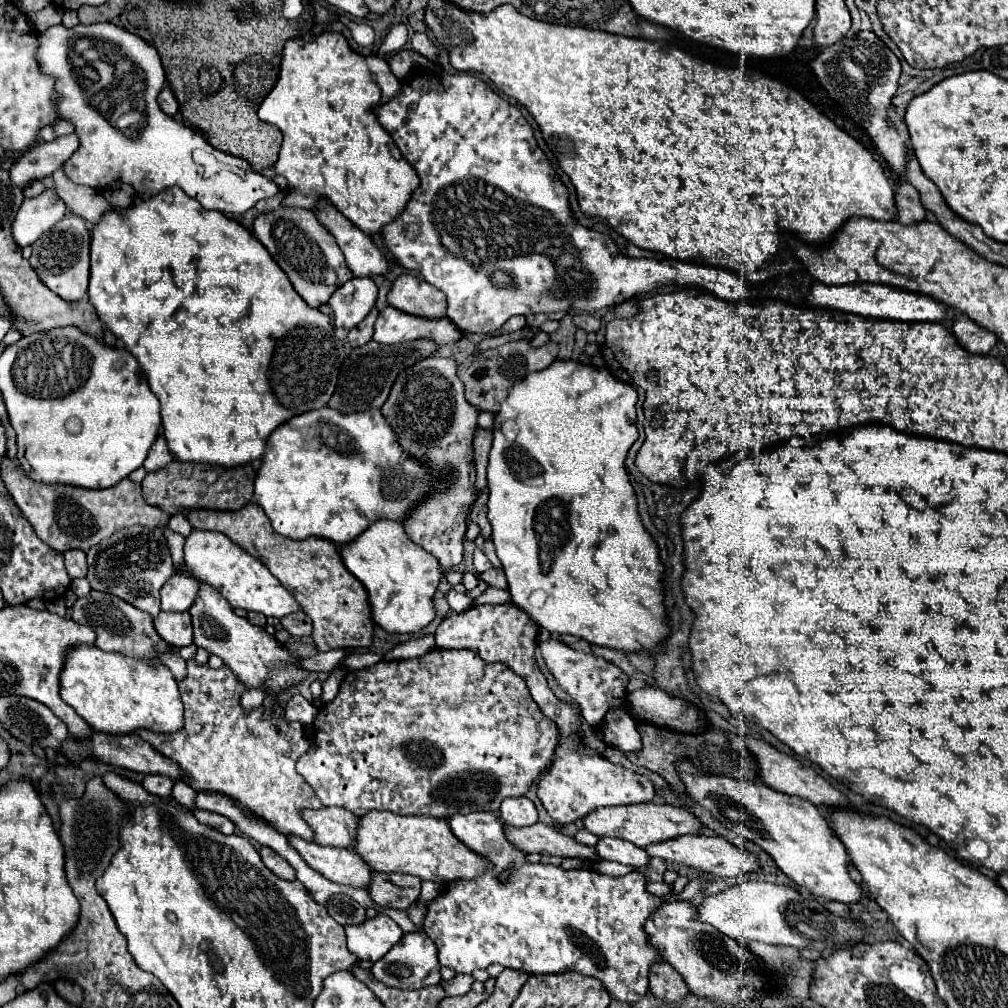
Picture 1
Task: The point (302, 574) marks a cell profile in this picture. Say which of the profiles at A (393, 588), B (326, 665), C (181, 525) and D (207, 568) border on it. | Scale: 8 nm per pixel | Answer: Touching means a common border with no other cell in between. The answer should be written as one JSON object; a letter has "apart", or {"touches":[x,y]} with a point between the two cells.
{"A":{"touches":[359,581]},"B":{"touches":[334,649]},"C":{"touches":[189,521]},"D":{"touches":[257,559]}}

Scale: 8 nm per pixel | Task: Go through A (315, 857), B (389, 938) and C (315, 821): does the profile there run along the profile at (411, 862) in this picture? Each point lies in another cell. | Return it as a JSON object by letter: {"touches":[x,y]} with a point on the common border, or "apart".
{"A":{"touches":[362,859]},"B":"apart","C":{"touches":[355,832]}}

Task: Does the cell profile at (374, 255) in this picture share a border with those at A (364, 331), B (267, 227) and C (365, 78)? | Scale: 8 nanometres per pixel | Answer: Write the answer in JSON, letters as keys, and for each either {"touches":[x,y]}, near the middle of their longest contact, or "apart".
{"A":"apart","B":{"touches":[335,241]},"C":{"touches":[342,215]}}

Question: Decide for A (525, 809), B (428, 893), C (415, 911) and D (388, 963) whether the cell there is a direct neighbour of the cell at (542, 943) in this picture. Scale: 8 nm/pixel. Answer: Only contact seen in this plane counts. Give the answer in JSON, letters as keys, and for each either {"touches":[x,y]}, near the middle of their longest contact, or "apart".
{"A":{"touches":[501,819]},"B":{"touches":[438,895]},"C":{"touches":[424,915]},"D":{"touches":[434,945]}}

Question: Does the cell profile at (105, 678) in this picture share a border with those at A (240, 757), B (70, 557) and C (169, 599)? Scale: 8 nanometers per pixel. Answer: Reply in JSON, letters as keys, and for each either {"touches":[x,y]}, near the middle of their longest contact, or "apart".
{"A":{"touches":[182,716]},"B":"apart","C":"apart"}

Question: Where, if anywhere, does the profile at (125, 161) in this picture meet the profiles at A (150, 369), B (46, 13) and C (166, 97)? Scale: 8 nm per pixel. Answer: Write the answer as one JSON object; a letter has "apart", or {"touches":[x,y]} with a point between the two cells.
{"A":{"touches":[187,195]},"B":{"touches":[50,27]},"C":{"touches":[159,104]}}

